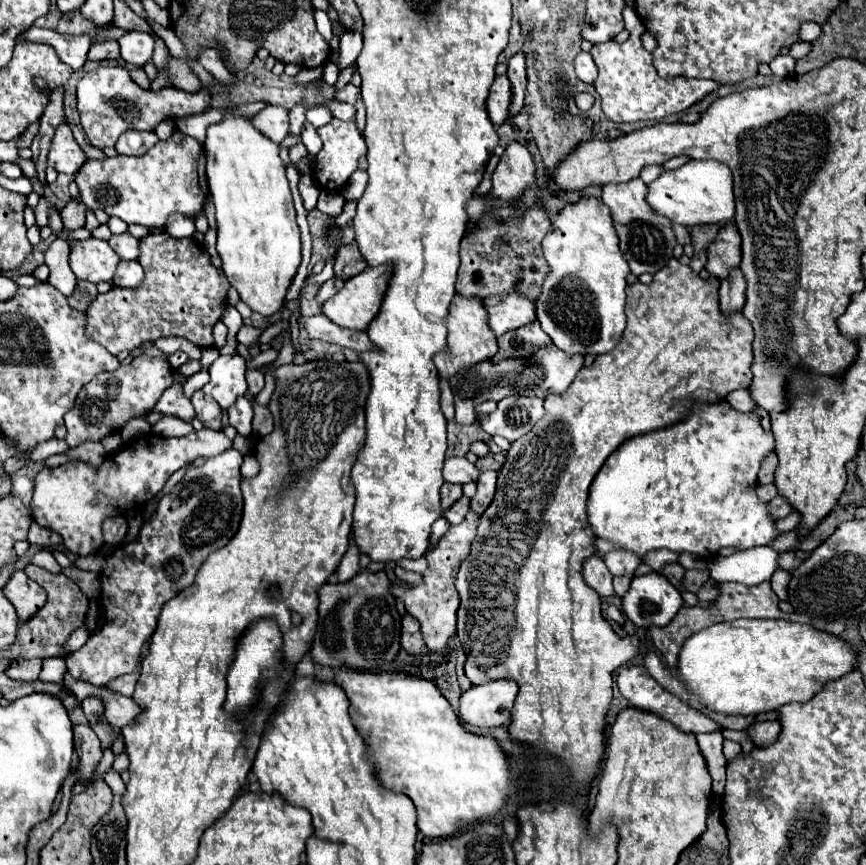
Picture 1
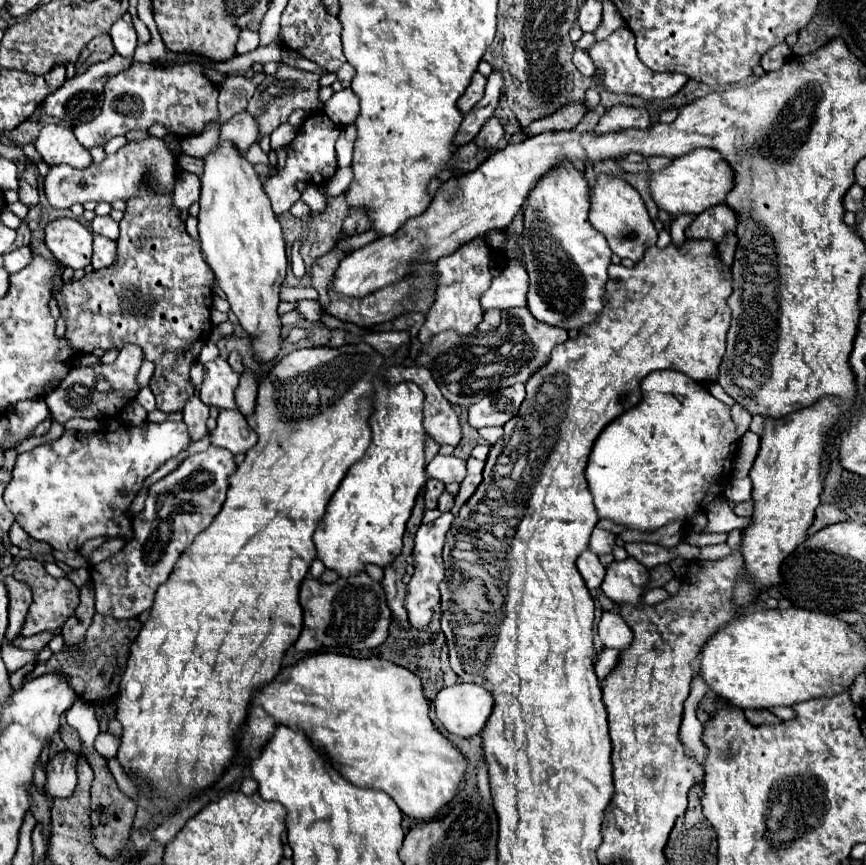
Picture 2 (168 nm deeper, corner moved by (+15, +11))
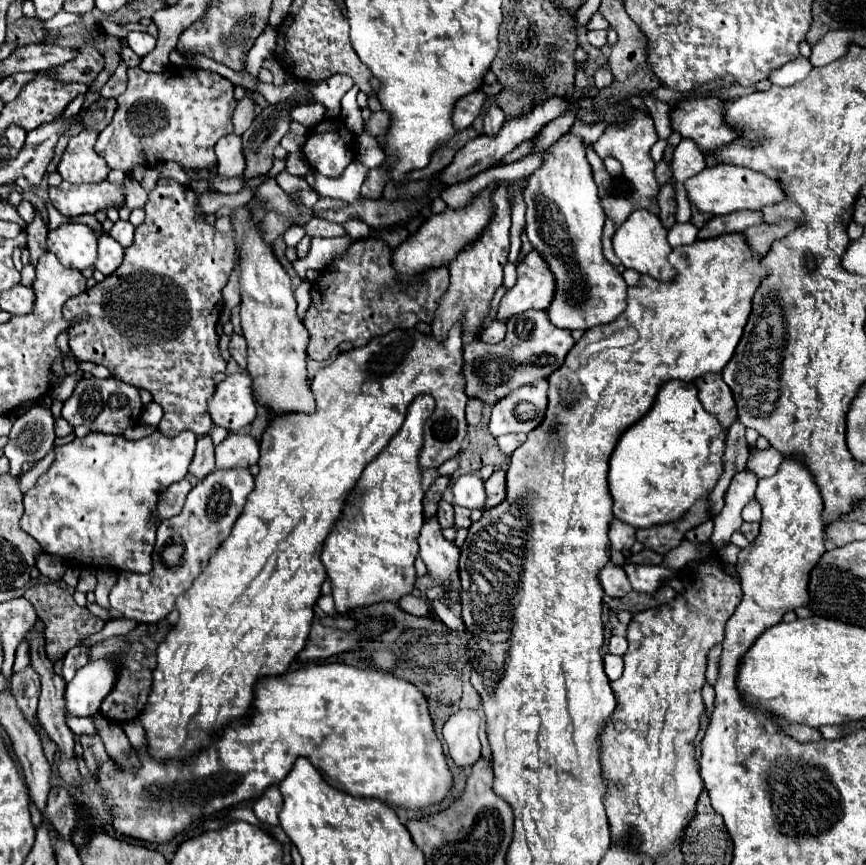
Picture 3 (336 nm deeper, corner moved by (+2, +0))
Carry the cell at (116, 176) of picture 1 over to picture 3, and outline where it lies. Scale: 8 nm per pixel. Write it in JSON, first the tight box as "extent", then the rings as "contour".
{"extent":[48,181,124,217],"contour":[[[62,181],[58,187],[48,187],[48,197],[64,217],[96,213],[100,209],[110,209],[114,207],[114,203],[124,201],[120,187],[108,181],[98,185],[70,185]]]}

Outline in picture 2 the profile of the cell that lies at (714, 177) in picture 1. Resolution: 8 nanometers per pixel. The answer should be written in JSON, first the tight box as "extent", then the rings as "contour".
{"extent":[649,148,733,216],"contour":[[[697,148],[681,158],[671,160],[671,164],[665,166],[663,170],[651,172],[649,174],[649,188],[651,188],[651,196],[653,196],[655,204],[673,216],[677,216],[677,214],[701,214],[701,212],[709,210],[711,206],[723,204],[727,192],[733,188],[733,172],[729,172],[729,168],[719,152],[709,150],[709,148]]]}

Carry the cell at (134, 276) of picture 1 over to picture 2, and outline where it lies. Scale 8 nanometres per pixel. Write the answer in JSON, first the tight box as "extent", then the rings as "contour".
{"extent":[93,236,117,268],"contour":[[[93,236],[93,268],[109,268],[115,262],[117,244],[105,236]]]}

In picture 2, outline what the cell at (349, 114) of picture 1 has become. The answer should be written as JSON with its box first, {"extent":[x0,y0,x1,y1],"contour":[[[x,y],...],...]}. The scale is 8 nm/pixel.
{"extent":[323,90,359,126],"contour":[[[339,90],[323,106],[323,110],[335,124],[347,126],[347,124],[353,124],[353,120],[357,118],[359,100],[357,100],[357,96],[353,96],[351,90]]]}

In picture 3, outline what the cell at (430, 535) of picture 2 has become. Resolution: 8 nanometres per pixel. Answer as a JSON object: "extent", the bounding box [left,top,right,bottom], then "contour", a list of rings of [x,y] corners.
{"extent":[418,517,460,587],"contour":[[[436,517],[424,521],[418,545],[420,545],[420,557],[424,559],[428,573],[438,581],[438,585],[448,587],[452,573],[458,569],[460,551],[452,541],[446,541],[442,537],[442,527],[438,525]]]}

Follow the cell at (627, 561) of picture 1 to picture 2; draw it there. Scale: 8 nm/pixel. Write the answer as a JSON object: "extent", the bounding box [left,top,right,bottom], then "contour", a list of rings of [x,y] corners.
{"extent":[589,528,615,556],"contour":[[[595,528],[591,534],[591,542],[589,542],[589,550],[595,552],[597,556],[601,554],[611,554],[615,546],[615,534],[607,532],[607,530],[599,530]]]}

